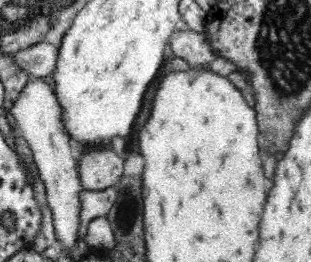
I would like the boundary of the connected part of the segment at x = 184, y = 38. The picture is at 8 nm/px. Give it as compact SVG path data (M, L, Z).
M179 28L170 36L169 43L173 50L173 57L183 58L191 67L209 65L217 56L207 40L205 31L197 32L189 28L184 30Z

